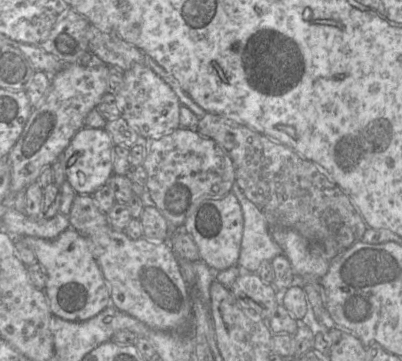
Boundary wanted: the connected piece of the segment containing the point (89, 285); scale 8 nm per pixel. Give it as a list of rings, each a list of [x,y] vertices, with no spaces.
[[[72,227],[55,239],[22,236],[32,247],[36,259],[47,274],[44,292],[52,314],[69,321],[85,321],[111,304],[110,288],[89,248],[87,238]]]

